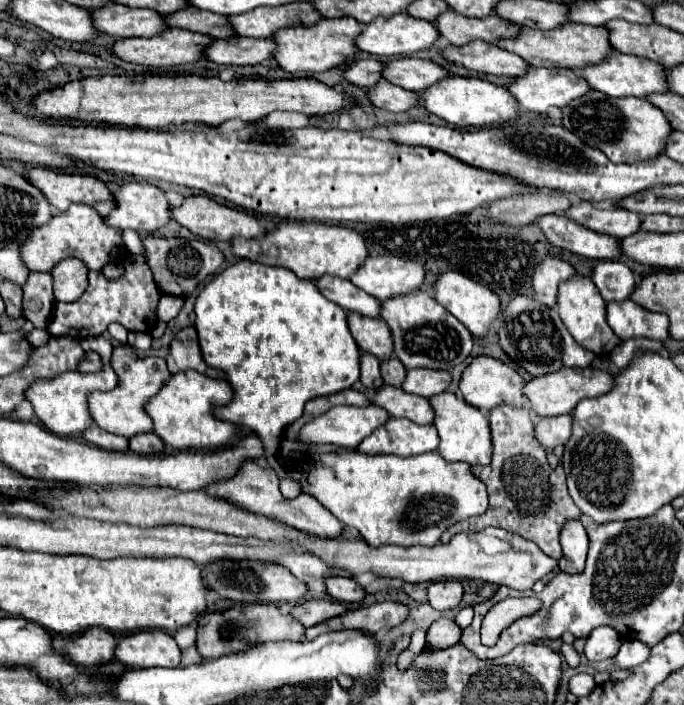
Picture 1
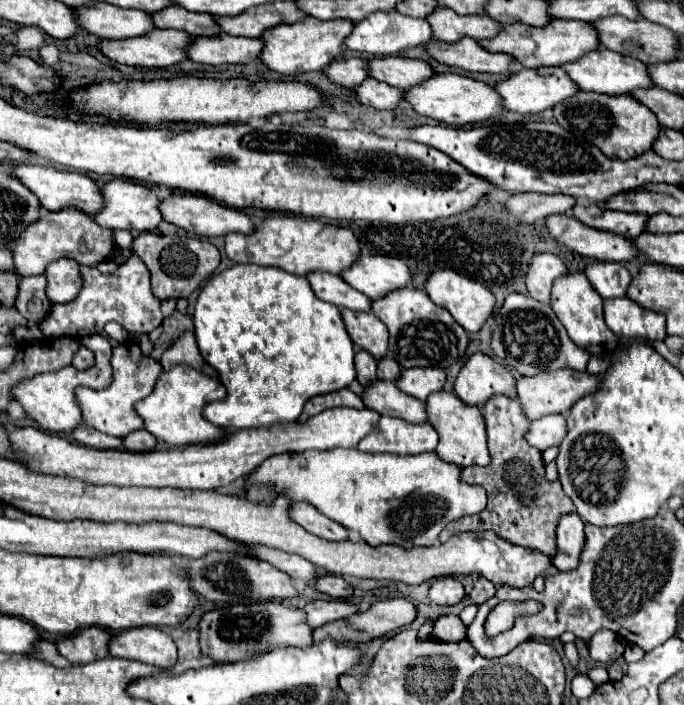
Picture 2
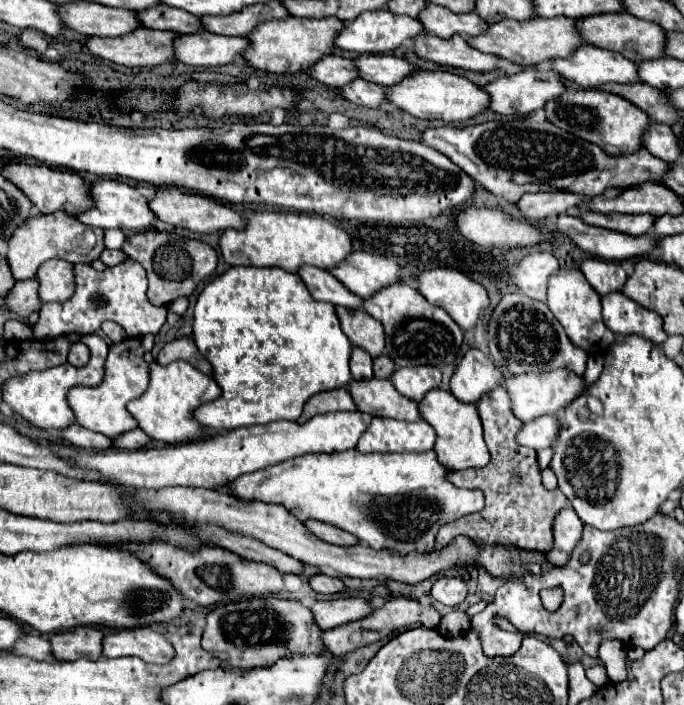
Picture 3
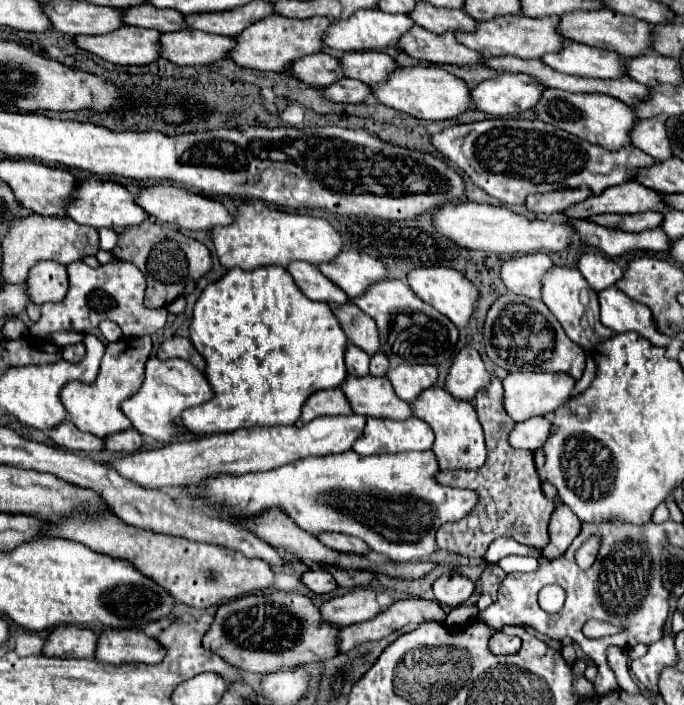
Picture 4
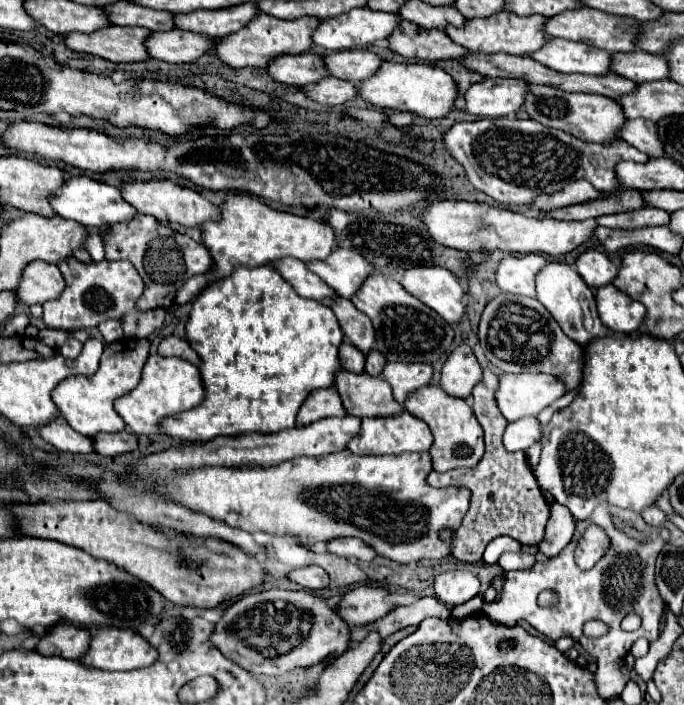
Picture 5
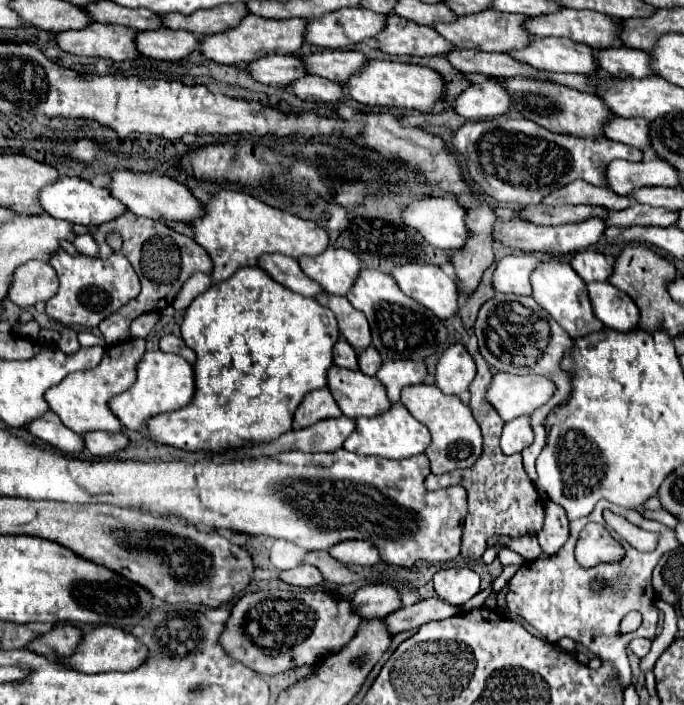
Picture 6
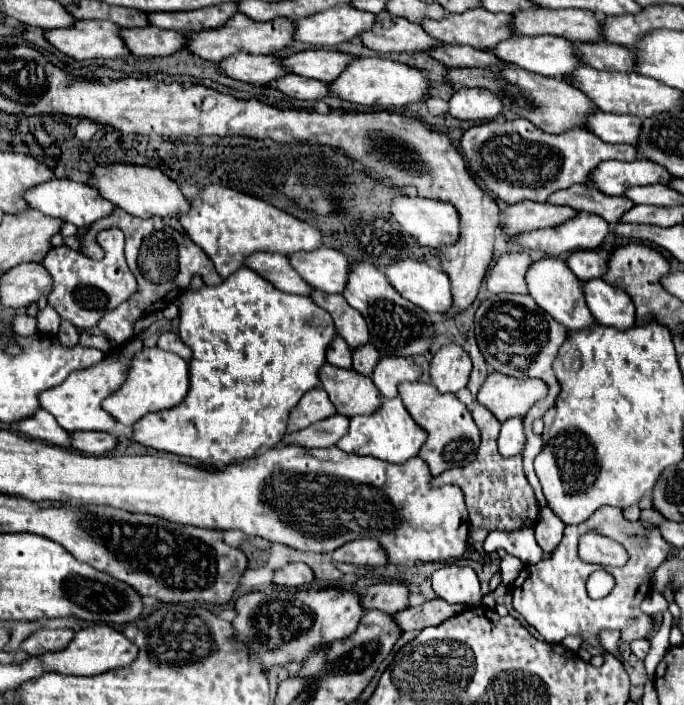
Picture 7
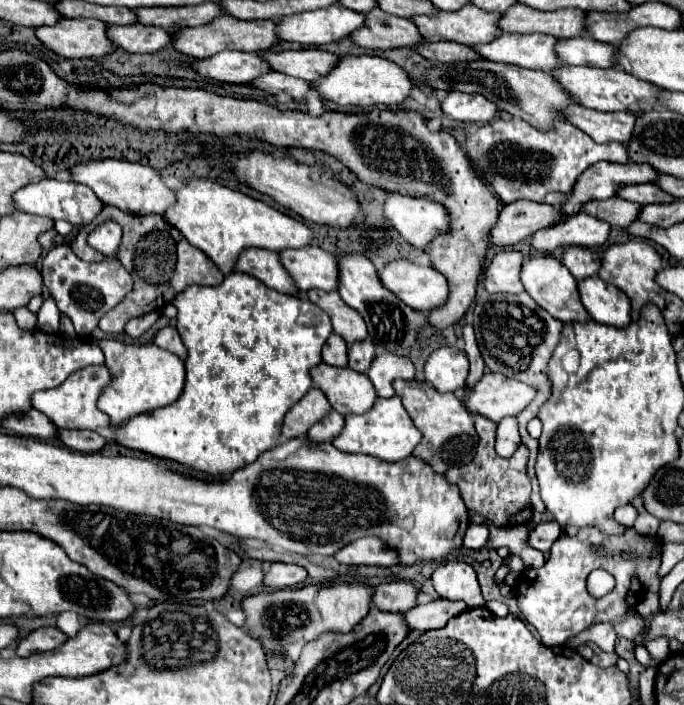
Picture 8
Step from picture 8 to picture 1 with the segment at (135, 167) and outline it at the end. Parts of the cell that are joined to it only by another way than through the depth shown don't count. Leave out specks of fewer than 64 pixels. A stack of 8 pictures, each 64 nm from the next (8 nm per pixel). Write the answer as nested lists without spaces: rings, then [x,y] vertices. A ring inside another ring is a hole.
[[[188,196],[182,200],[182,204],[178,208],[172,208],[170,214],[172,214],[172,220],[176,220],[180,226],[188,228],[192,234],[196,234],[204,240],[226,240],[228,242],[234,236],[258,238],[258,236],[266,234],[266,228],[260,226],[260,222],[254,216],[250,216],[248,212],[218,204],[216,200],[212,200],[208,196]]]

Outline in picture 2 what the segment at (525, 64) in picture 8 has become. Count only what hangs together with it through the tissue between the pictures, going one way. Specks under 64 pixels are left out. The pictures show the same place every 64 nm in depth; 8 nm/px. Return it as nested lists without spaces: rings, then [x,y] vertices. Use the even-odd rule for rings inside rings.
[[[606,48],[592,50],[574,62],[562,64],[562,68],[572,78],[572,82],[586,92],[592,90],[592,92],[614,96],[614,94],[628,94],[632,92],[632,88],[652,88],[652,80],[648,80],[646,64],[642,64],[640,60],[632,60],[630,56],[620,56],[618,52],[612,52]]]

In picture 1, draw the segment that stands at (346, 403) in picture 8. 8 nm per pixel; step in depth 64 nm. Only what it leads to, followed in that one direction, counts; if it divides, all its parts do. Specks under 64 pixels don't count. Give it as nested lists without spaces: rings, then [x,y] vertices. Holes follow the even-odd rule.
[[[390,384],[378,388],[372,398],[372,404],[384,408],[394,418],[408,418],[416,424],[432,424],[434,420],[434,412],[428,400],[424,400],[422,396],[406,394],[402,388]]]

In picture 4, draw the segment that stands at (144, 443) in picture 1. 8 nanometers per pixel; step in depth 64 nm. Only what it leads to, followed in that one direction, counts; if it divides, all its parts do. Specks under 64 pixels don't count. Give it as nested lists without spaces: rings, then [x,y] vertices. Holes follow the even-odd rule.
[[[134,428],[104,438],[104,448],[110,450],[110,452],[124,452],[124,454],[130,454],[130,452],[140,450],[140,446],[142,446],[142,436],[140,436]]]

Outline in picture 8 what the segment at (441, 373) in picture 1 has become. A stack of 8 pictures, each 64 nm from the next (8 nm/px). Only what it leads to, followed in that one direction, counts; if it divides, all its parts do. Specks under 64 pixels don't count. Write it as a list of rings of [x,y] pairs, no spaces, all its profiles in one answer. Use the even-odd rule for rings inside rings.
[[[384,352],[372,360],[366,374],[372,380],[376,394],[380,398],[390,398],[394,394],[392,380],[396,380],[396,378],[412,380],[414,378],[414,364],[406,356],[396,356],[392,352]]]

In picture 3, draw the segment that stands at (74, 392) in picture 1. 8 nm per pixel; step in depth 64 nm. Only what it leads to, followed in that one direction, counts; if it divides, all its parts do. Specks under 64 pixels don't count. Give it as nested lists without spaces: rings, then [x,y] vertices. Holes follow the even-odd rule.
[[[86,334],[86,336],[82,336],[82,342],[90,348],[90,360],[86,366],[76,368],[72,364],[60,364],[60,366],[54,366],[48,370],[32,370],[22,376],[12,376],[8,382],[4,382],[2,402],[6,402],[16,414],[20,414],[24,420],[28,420],[30,424],[34,424],[42,430],[58,432],[58,430],[66,428],[68,424],[72,424],[74,416],[66,402],[68,390],[76,384],[98,386],[104,378],[104,362],[108,356],[108,344],[104,342],[104,338],[100,338],[96,334]]]

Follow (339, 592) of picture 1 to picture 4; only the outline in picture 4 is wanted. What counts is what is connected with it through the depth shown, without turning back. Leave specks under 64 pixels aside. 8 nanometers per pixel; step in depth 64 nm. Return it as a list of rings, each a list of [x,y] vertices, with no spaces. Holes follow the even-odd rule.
[[[306,570],[300,578],[312,592],[316,594],[324,594],[324,592],[332,592],[336,590],[336,580],[332,578],[332,574],[328,570]]]

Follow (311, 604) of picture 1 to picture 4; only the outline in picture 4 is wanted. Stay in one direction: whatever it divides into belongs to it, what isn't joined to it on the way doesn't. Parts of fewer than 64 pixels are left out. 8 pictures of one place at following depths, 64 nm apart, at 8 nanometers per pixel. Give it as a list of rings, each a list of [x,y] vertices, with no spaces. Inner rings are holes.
[[[356,588],[340,598],[332,598],[324,602],[320,610],[328,622],[350,626],[350,624],[372,620],[374,616],[380,614],[382,608],[376,602],[376,592],[368,588]]]

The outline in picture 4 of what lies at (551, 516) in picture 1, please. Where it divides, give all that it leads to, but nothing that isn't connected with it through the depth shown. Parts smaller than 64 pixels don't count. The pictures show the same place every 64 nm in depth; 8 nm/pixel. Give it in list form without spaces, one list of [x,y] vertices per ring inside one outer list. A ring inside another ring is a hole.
[[[492,376],[490,384],[478,390],[474,408],[478,420],[484,428],[488,458],[478,470],[444,470],[434,476],[438,484],[448,484],[454,488],[470,488],[478,494],[478,504],[474,510],[456,524],[444,524],[438,530],[438,546],[456,552],[466,558],[482,558],[488,544],[500,536],[514,538],[520,544],[534,546],[538,550],[548,544],[548,520],[554,508],[560,504],[560,498],[548,500],[540,490],[540,478],[534,466],[534,454],[530,450],[516,450],[508,444],[508,432],[514,420],[508,418],[504,406],[500,404],[502,382]]]

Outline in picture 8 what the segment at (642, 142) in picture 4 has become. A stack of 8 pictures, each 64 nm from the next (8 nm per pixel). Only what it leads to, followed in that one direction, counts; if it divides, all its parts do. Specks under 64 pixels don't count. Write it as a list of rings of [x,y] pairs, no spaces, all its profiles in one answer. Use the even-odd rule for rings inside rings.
[[[570,104],[562,110],[562,116],[572,126],[586,132],[596,142],[628,142],[628,132],[636,116],[632,112],[600,112],[588,110],[578,104]]]

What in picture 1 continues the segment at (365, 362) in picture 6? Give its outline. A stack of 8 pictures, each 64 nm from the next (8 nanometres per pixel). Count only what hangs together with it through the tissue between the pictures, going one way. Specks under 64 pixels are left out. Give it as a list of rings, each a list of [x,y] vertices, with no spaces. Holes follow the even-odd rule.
[[[392,356],[380,364],[382,380],[390,386],[400,386],[404,382],[404,372],[406,372],[406,368],[400,364],[400,360],[396,360],[396,356]]]

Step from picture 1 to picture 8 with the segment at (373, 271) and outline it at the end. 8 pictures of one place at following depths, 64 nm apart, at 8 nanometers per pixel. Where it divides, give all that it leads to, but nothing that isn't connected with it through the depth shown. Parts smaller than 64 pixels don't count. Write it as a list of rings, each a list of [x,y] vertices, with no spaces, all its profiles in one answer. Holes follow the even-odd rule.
[[[316,244],[296,248],[296,250],[282,250],[280,262],[284,270],[294,280],[294,286],[300,292],[310,288],[320,290],[336,290],[336,256],[318,248]]]

